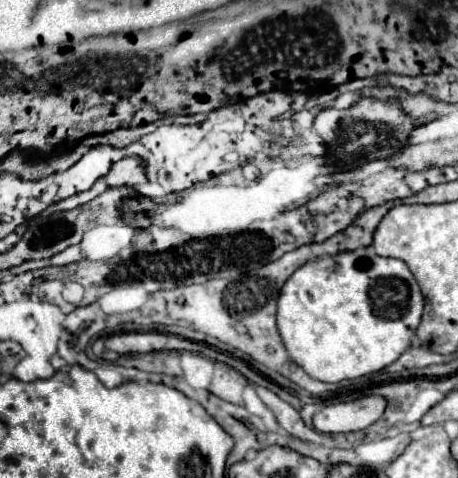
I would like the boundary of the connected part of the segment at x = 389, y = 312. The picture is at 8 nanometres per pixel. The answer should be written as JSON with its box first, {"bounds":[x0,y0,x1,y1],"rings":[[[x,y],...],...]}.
{"bounds":[277,247,423,383],"rings":[[[371,247],[301,265],[283,285],[277,329],[289,357],[313,379],[339,383],[377,373],[409,347],[423,317],[423,293],[401,259],[379,257]]]}

